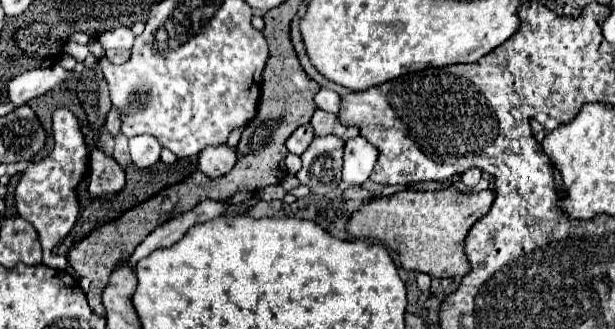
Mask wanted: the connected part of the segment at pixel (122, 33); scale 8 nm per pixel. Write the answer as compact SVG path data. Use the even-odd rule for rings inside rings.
M114 28L114 30L104 32L98 40L100 40L100 44L102 44L104 50L110 50L110 48L130 50L132 42L134 42L134 34L132 34L130 28Z

